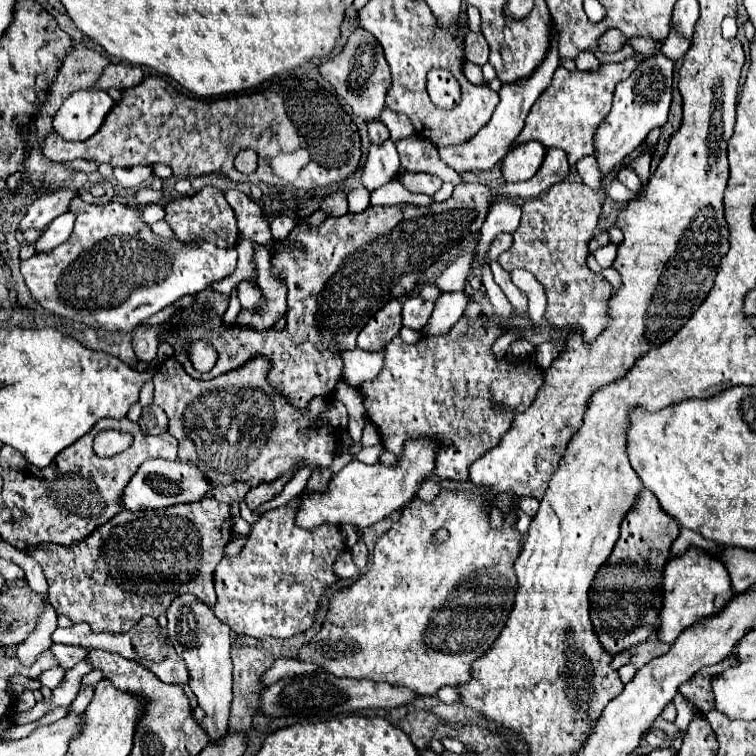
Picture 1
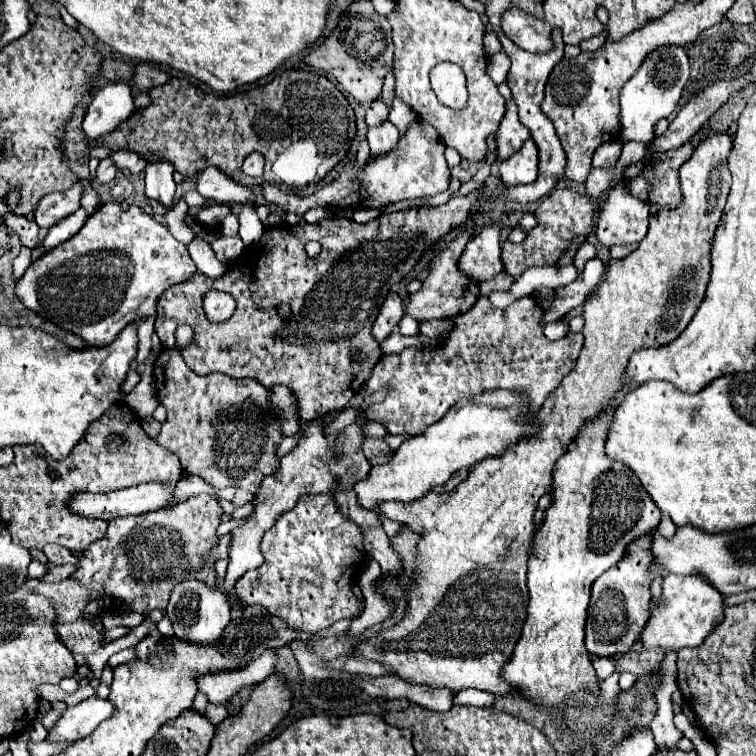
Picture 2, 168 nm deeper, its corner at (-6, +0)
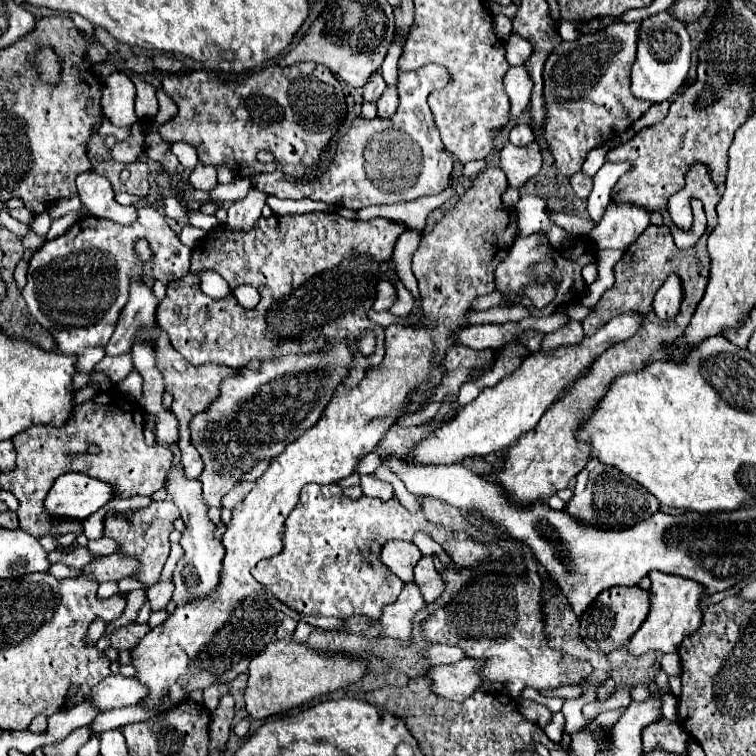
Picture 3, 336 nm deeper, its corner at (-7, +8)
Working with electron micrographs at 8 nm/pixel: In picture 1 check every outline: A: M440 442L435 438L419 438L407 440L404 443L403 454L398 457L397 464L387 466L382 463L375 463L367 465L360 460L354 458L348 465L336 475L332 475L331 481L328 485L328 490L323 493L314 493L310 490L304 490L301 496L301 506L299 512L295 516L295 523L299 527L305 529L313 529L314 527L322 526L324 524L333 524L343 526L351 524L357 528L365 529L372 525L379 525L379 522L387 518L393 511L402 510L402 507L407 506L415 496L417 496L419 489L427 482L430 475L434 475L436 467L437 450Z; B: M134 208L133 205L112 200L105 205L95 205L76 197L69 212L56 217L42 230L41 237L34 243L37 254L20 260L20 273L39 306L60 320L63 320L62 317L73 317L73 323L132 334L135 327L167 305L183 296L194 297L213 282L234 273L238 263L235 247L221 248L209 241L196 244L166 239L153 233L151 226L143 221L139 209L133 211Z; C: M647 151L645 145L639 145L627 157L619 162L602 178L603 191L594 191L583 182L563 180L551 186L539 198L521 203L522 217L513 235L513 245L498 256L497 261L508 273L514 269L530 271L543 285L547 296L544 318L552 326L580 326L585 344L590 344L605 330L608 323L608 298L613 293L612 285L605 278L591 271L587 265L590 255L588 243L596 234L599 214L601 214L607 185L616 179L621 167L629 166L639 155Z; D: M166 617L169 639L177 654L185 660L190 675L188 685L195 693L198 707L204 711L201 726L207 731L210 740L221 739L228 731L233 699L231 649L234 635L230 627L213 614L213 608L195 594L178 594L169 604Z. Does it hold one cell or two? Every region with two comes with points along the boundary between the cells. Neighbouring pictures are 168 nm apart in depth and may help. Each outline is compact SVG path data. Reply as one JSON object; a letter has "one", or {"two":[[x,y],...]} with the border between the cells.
{"A":"one","B":{"two":[[70,209],[75,219],[68,237],[50,250],[38,252]]},"C":"one","D":"one"}

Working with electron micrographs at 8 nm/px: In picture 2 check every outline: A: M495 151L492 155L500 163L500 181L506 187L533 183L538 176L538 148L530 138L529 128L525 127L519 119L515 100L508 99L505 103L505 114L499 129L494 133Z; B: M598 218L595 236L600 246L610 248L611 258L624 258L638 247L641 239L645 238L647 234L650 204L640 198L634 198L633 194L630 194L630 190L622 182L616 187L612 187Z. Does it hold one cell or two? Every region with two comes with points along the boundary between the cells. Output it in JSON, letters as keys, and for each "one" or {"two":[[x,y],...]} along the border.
{"A":{"two":[[529,138],[507,158],[499,162]]},"B":{"two":[[637,244],[633,242],[619,243],[610,248]]}}

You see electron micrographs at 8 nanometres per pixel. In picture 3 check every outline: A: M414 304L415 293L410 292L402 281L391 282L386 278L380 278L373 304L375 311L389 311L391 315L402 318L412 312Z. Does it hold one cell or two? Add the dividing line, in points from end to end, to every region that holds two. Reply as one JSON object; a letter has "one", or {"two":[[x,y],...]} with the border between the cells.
{"A":{"two":[[393,282],[395,299],[389,306],[389,310]]}}

